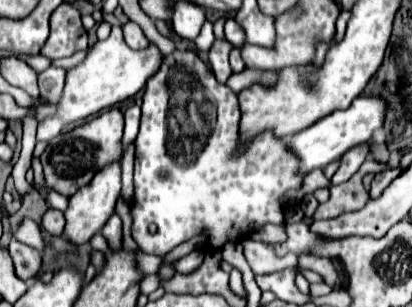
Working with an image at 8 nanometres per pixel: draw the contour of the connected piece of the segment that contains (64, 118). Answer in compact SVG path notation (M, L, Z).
M113 26L109 38L99 40L87 52L87 58L79 66L67 72L67 82L63 88L63 96L57 104L57 112L39 122L37 140L47 142L53 136L57 136L67 124L85 120L87 116L103 108L111 108L113 104L135 96L145 86L145 82L157 72L159 64L161 64L161 52L159 48L155 48L155 44L151 44L149 50L129 50L129 46L125 46L121 26Z

